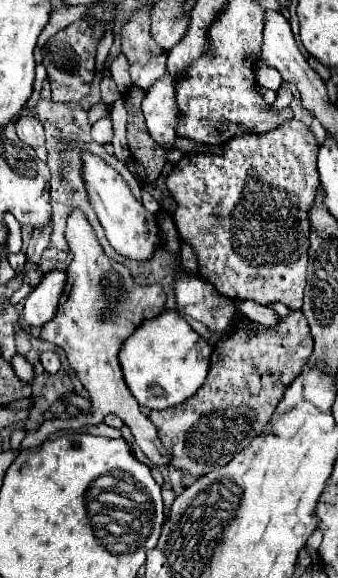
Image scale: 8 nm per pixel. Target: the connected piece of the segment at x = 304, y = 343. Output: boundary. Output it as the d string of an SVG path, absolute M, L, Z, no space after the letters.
M290 310L274 328L266 328L246 316L236 320L234 326L226 340L216 342L210 372L200 392L180 408L152 410L148 414L162 446L172 452L170 466L194 478L228 464L234 454L264 430L286 386L300 374L314 348L308 322L300 310Z

